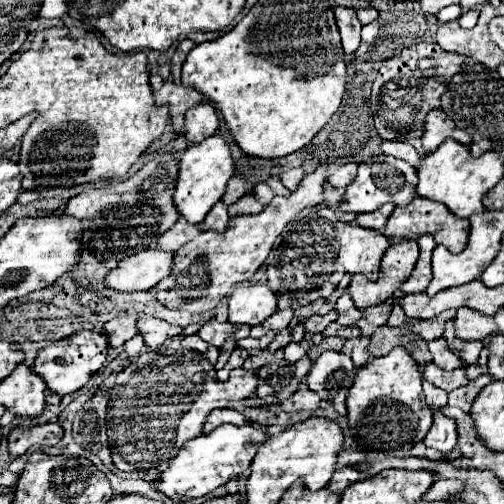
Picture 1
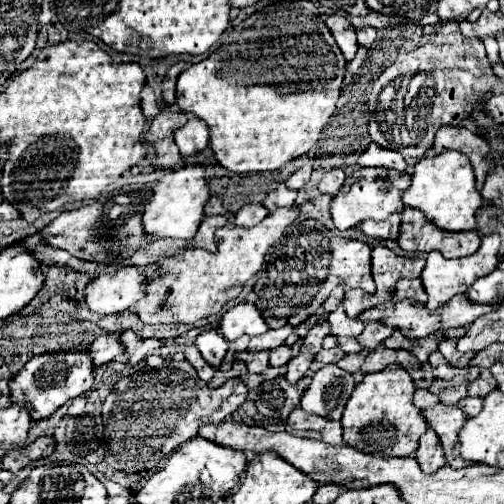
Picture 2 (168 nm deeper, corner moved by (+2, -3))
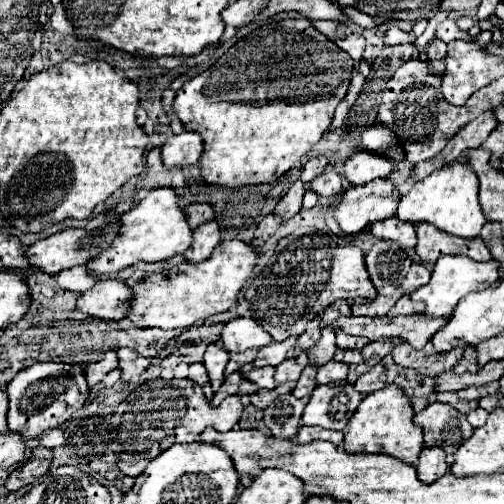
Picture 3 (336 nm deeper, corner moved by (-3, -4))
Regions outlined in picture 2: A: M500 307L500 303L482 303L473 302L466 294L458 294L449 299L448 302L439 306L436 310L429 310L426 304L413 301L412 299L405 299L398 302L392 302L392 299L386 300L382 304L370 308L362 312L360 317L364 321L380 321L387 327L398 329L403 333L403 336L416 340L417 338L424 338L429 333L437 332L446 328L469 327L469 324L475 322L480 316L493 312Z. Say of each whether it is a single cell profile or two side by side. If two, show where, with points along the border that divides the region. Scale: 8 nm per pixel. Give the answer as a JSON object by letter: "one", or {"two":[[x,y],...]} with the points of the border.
{"A":"one"}

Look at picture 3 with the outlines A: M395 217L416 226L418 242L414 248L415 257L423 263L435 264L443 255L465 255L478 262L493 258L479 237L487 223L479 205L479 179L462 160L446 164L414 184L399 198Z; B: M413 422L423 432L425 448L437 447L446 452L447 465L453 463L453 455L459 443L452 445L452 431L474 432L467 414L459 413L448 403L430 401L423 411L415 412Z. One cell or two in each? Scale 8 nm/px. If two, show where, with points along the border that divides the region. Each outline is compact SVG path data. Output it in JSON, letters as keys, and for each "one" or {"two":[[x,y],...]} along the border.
{"A":{"two":[[415,225],[418,223],[428,223],[458,236],[478,236]]},"B":"one"}

